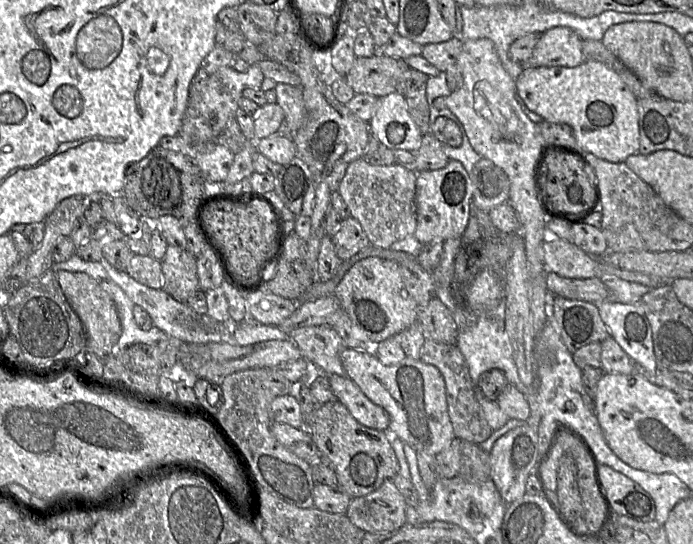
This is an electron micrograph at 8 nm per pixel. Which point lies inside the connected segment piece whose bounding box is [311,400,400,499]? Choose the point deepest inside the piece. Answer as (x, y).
(363, 458)

